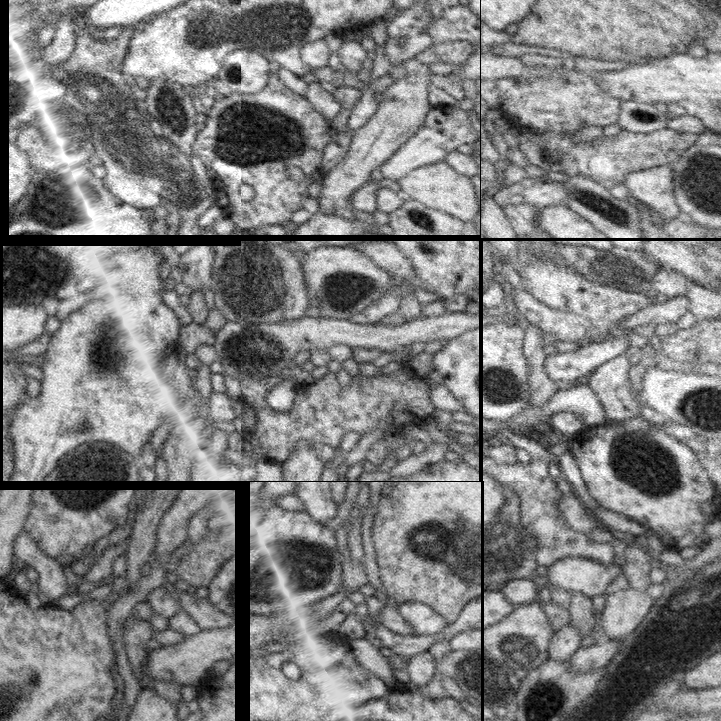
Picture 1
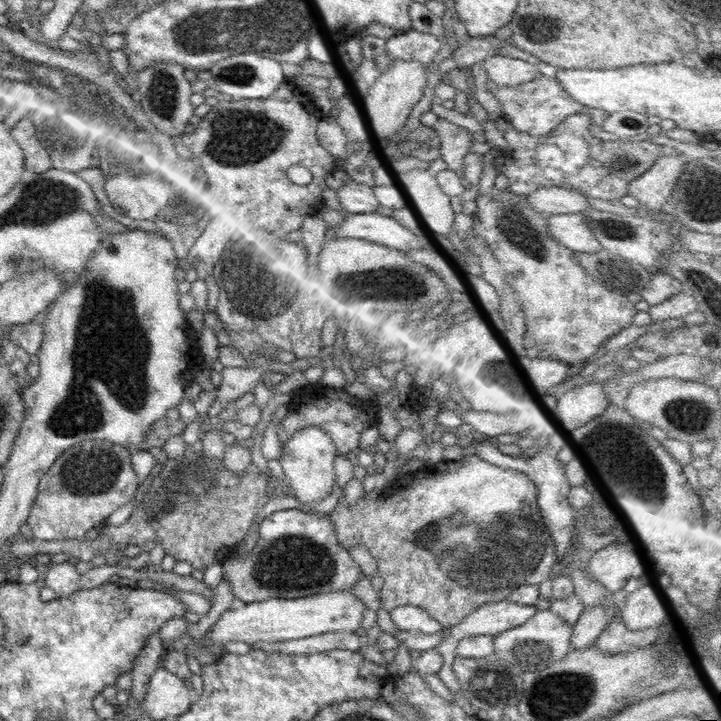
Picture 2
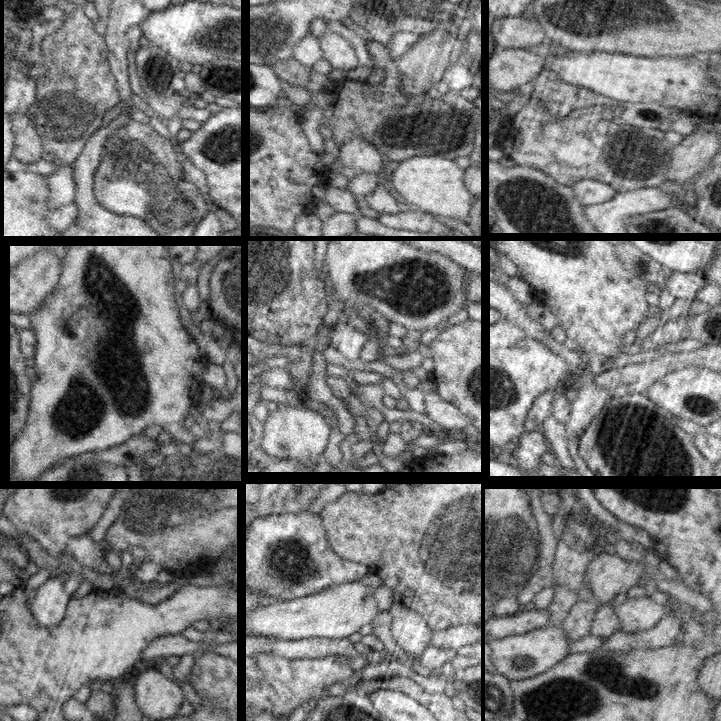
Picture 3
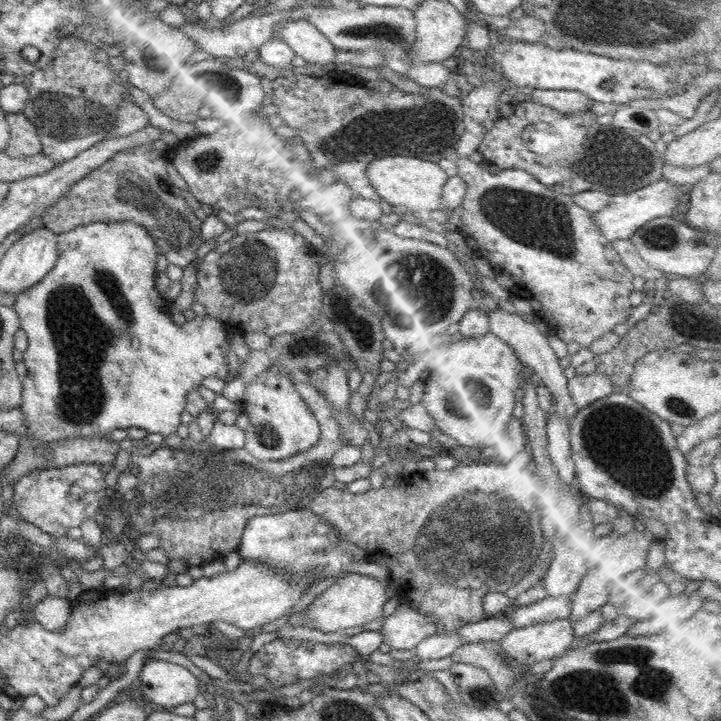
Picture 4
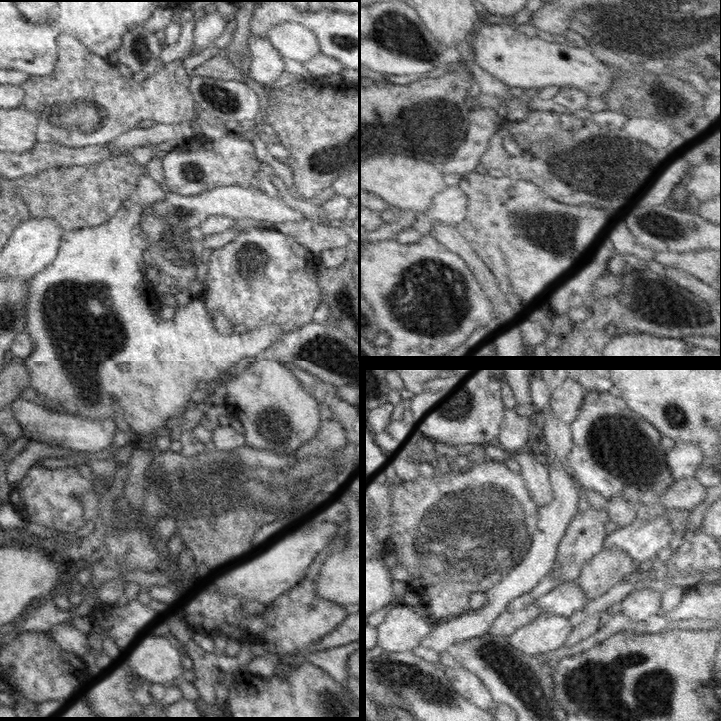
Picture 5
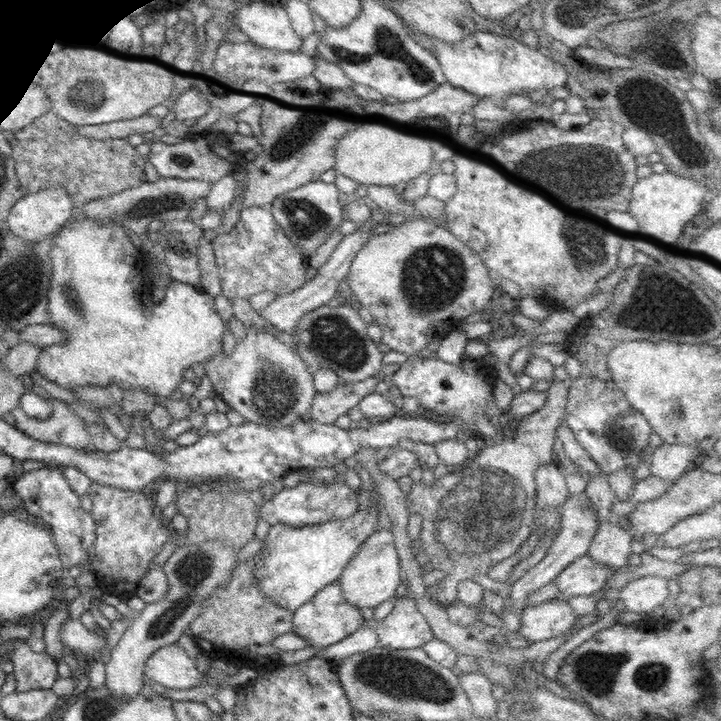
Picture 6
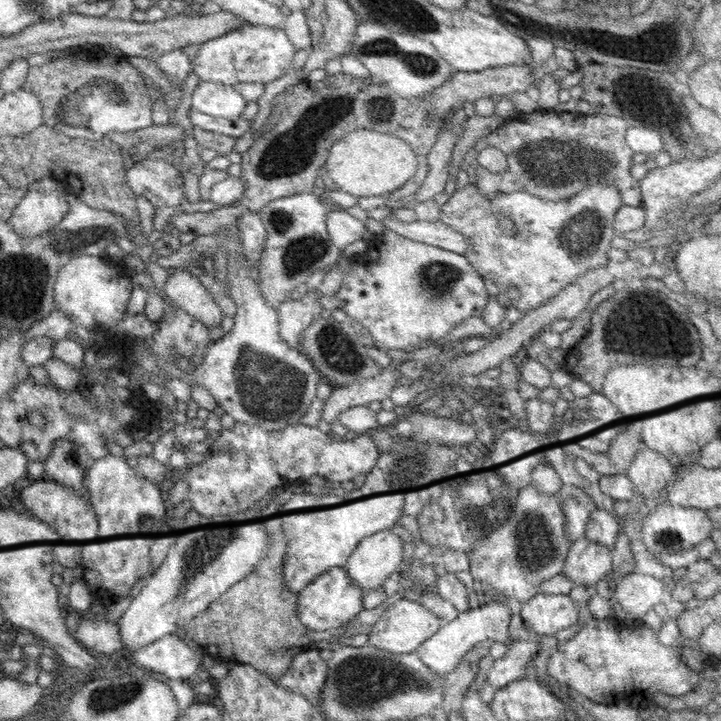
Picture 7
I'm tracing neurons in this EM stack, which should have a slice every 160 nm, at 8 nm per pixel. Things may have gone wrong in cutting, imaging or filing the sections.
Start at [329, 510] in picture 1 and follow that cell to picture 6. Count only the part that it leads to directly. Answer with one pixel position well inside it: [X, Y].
[266, 382]

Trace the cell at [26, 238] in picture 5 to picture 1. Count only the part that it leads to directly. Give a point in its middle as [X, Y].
[9, 328]

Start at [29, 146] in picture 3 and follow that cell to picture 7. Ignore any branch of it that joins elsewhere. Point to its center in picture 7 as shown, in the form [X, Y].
[15, 115]

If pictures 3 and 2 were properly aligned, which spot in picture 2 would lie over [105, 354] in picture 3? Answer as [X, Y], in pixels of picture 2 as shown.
[106, 347]

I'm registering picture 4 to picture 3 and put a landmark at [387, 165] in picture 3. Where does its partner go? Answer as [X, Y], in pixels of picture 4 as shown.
[375, 167]

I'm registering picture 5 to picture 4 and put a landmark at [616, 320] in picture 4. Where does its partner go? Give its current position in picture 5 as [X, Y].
[606, 305]

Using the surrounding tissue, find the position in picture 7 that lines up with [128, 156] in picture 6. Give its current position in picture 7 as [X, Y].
[125, 170]

